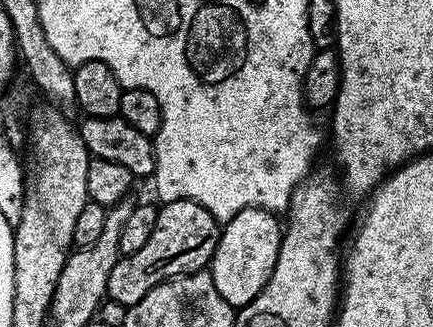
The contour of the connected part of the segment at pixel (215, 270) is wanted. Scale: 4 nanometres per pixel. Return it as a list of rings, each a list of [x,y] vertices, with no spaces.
[[[260,207],[241,209],[237,217],[222,224],[209,270],[213,285],[217,285],[217,293],[221,293],[221,297],[225,297],[231,307],[238,309],[249,305],[249,301],[253,301],[253,297],[257,297],[257,293],[265,289],[277,265],[277,253],[281,249],[282,240],[280,216],[274,211],[266,211]]]

